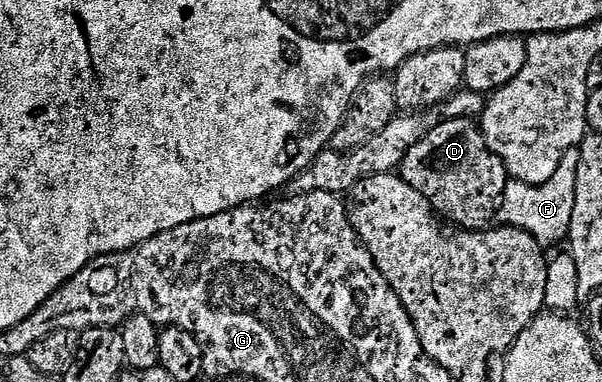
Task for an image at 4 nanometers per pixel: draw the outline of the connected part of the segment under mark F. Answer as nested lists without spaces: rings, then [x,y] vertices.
[[[578,151],[565,154],[565,158],[561,158],[561,166],[557,166],[557,174],[553,174],[553,178],[544,184],[526,184],[520,180],[508,179],[501,213],[502,223],[509,228],[525,230],[544,246],[559,244],[562,240],[564,243],[571,235],[573,202],[577,198],[578,161]]]

